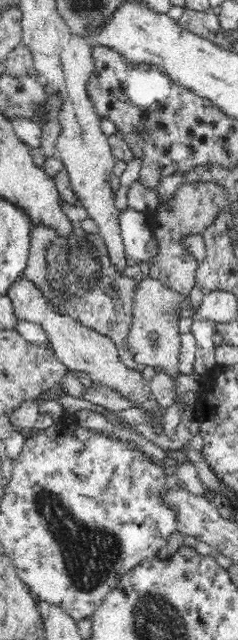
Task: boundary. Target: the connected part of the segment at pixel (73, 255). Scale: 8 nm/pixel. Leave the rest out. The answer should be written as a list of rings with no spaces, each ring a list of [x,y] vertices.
[[[79,224],[73,226],[66,237],[57,236],[52,230],[40,226],[33,229],[30,238],[31,256],[23,276],[29,274],[59,311],[108,337],[113,343],[119,342],[128,336],[132,326],[139,278],[130,278],[121,273],[121,269],[109,262],[110,256],[99,252],[87,236]]]

